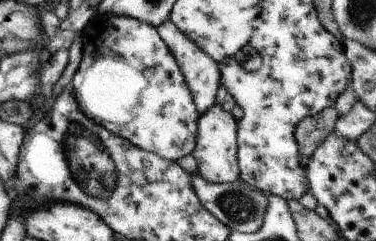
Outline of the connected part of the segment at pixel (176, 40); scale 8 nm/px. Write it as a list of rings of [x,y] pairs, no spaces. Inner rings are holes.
[[[170,19],[157,27],[159,37],[173,53],[181,73],[187,79],[187,87],[193,95],[199,114],[213,108],[215,93],[219,89],[218,62],[206,53],[197,42],[189,37]]]

